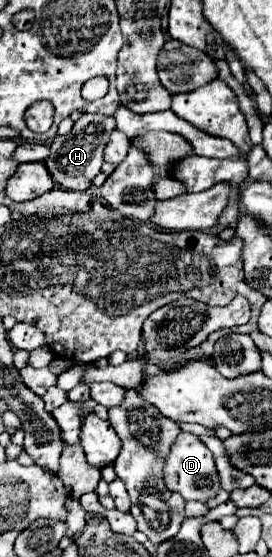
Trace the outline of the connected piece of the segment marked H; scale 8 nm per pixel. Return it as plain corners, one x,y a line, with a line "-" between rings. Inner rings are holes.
84,114
80,120
74,122
74,128
66,136
56,136
50,144
50,156
46,158
46,168
50,170
56,184
70,188
70,190
86,190
90,188
92,178
100,172
104,160
104,148
110,134
116,130
114,116
104,114

